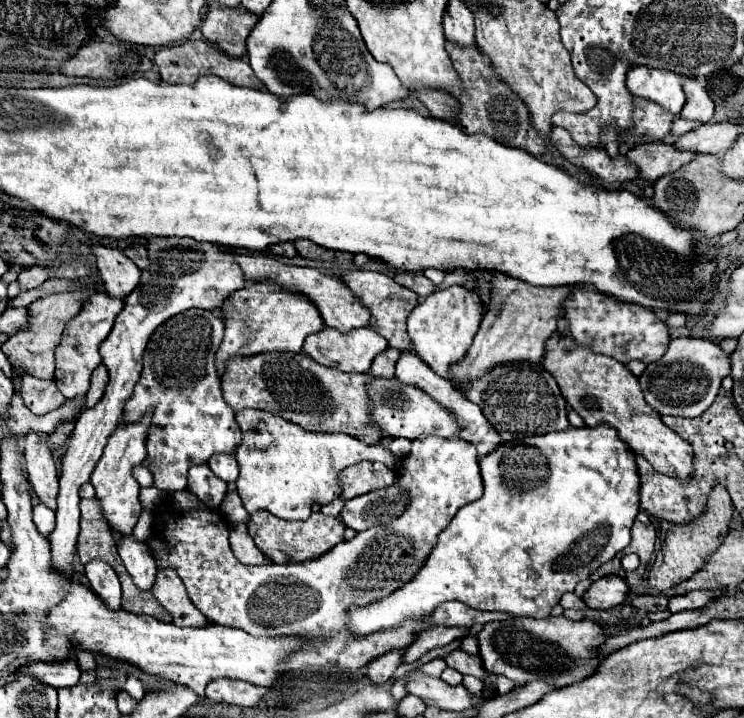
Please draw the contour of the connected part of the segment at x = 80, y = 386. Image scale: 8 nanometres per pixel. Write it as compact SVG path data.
M91 293L89 301L83 303L83 309L67 323L61 343L55 349L55 385L65 395L65 399L83 397L89 389L89 379L93 369L101 363L99 343L109 335L115 317L123 309L123 301L115 301L115 297L107 297L107 293Z

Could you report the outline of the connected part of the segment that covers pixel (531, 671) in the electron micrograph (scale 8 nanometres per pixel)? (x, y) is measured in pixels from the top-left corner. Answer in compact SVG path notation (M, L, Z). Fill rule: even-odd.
M565 617L545 619L507 619L485 623L479 631L479 655L483 665L493 675L505 675L515 685L525 685L535 679L551 681L555 689L583 681L595 673L599 661L599 645L609 637L595 621L569 621Z

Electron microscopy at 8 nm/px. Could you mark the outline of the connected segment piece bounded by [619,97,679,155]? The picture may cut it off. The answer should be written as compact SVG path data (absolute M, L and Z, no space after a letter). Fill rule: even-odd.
M633 97L635 111L633 111L633 125L625 133L627 137L623 139L619 151L625 155L629 149L635 147L637 141L661 141L671 135L671 123L679 119L679 115L667 113L661 105L655 105L653 101Z

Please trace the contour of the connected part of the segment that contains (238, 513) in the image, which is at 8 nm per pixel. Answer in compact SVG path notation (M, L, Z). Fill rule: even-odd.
M229 491L225 495L225 501L221 501L219 509L223 511L223 515L231 521L231 523L245 523L249 513L243 509L243 501L239 497L237 491Z

